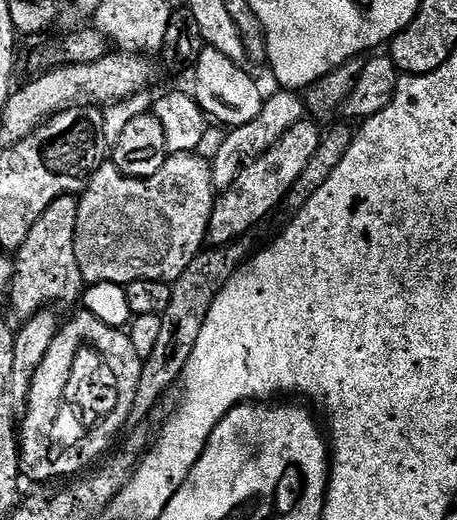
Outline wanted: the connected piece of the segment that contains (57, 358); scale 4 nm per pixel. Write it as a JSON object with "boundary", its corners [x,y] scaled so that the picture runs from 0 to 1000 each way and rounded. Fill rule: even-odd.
{"boundary":[[[173,598],[173,604],[147,627],[140,623],[127,635],[116,660],[109,662],[107,675],[101,677],[90,702],[81,706],[79,719],[72,721],[59,785],[42,813],[37,846],[48,915],[57,923],[63,919],[72,925],[112,925],[147,913],[160,917],[193,904],[199,898],[195,894],[212,879],[223,881],[247,860],[243,856],[258,833],[278,825],[278,800],[291,783],[291,767],[298,762],[300,737],[306,735],[313,698],[315,687],[300,683],[298,671],[291,669],[287,642],[276,631],[239,629],[230,621],[221,621],[221,613],[212,613],[212,606],[188,598]],[[182,665],[199,665],[225,688],[256,752],[256,779],[243,796],[214,813],[201,837],[188,837],[186,842],[171,848],[168,856],[133,863],[133,852],[125,844],[125,850],[112,852],[116,863],[105,863],[101,831],[109,831],[129,787],[138,779],[144,737],[160,708],[162,685]]]}

